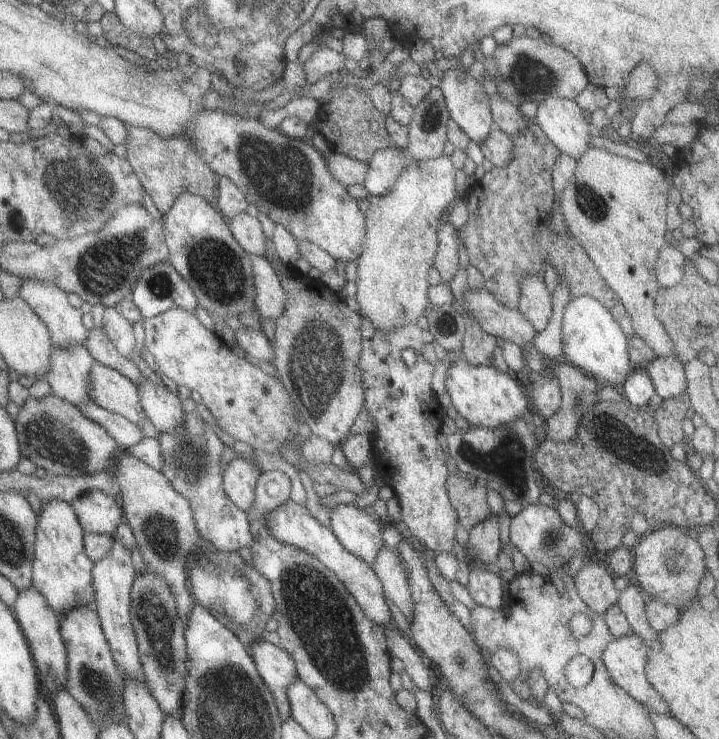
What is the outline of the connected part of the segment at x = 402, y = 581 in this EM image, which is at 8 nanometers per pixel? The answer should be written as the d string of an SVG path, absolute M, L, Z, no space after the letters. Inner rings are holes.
M383 546L377 554L377 558L373 560L371 570L381 580L381 588L383 588L385 598L395 608L401 610L405 620L409 620L413 616L413 600L411 600L411 590L409 590L407 576L401 568L399 558L393 552L389 552L387 546Z

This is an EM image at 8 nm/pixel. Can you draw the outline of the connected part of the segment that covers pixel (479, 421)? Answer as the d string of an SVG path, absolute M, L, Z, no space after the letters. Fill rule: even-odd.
M465 360L451 364L445 372L445 392L451 400L451 406L471 424L471 428L495 430L521 420L527 412L527 390L521 388L519 378L511 372L501 372L491 366L471 366Z

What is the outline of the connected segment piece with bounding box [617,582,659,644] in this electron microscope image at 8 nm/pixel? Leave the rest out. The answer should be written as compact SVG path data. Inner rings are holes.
M631 582L623 592L619 592L617 606L623 612L623 616L629 622L631 634L639 636L647 644L651 644L659 634L649 626L649 620L645 616L645 606L647 606L647 596Z

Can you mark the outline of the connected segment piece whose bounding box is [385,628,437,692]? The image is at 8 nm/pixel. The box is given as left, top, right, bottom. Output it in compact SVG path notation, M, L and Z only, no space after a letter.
M397 628L389 630L385 636L387 636L389 654L397 656L403 662L405 674L411 678L415 688L417 690L425 690L425 692L437 692L435 672L431 670L431 666L427 662L423 662L419 658L417 650L413 650L413 646L407 642L407 636L399 634Z

